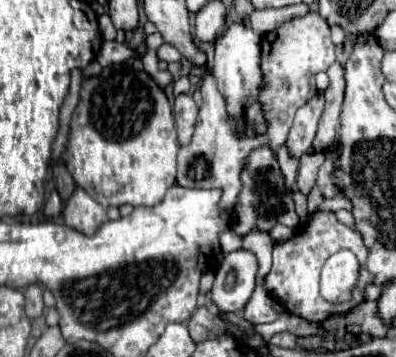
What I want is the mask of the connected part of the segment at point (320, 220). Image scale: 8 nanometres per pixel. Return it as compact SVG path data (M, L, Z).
M335 142L335 146L325 152L325 162L319 168L319 176L317 176L317 182L315 182L313 190L309 192L309 214L311 214L311 218L289 240L275 244L275 248L273 248L273 268L265 278L267 292L285 308L285 312L295 314L299 318L305 318L309 322L317 322L317 324L321 324L323 320L327 320L327 318L331 318L335 314L347 314L349 310L359 306L363 302L365 286L373 282L373 276L367 270L363 270L363 276L361 276L361 280L357 284L357 290L355 290L355 298L349 300L349 302L343 302L343 304L329 304L319 294L319 272L321 272L325 260L331 254L335 254L335 252L339 252L343 248L349 248L359 258L361 264L367 260L367 254L369 254L367 246L363 242L363 236L357 230L341 224L335 218L333 212L321 212L319 210L319 204L325 198L333 198L333 196L337 196L341 192L341 188L333 182L333 172L335 172L335 160L337 158L339 158L339 146Z

